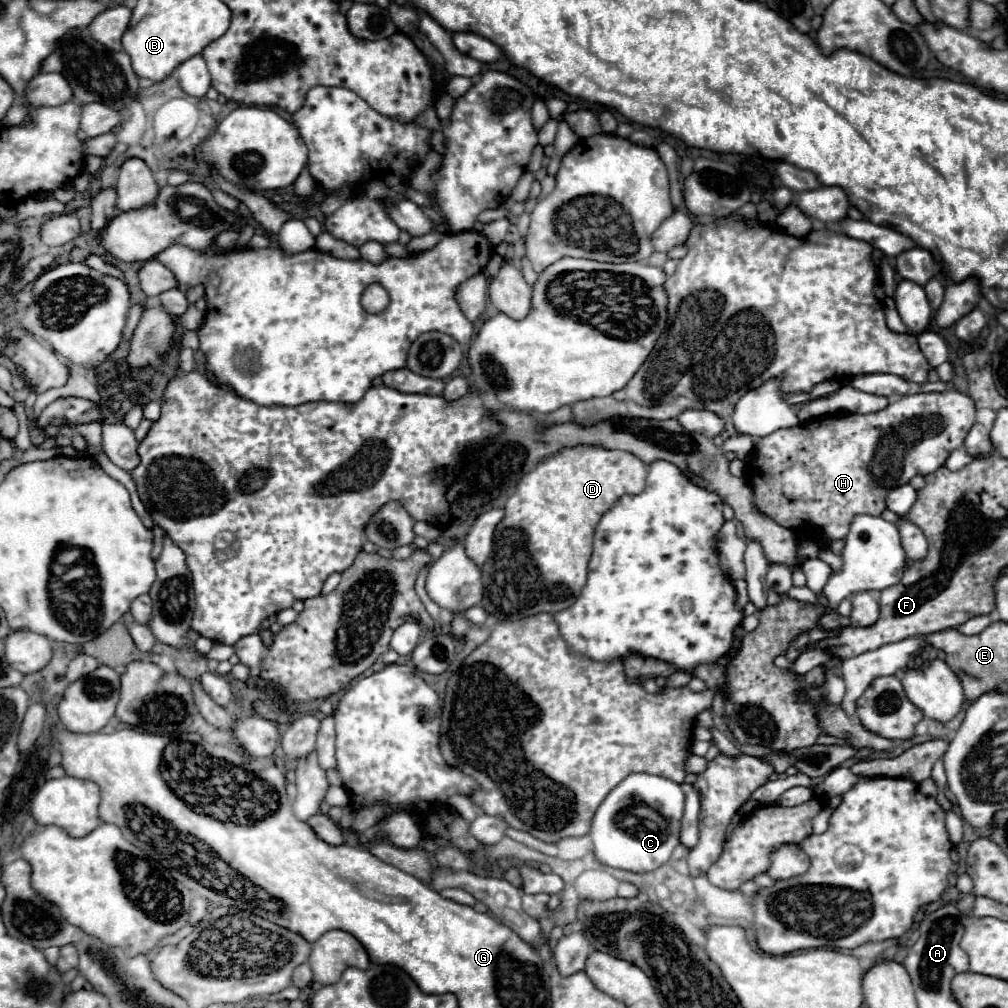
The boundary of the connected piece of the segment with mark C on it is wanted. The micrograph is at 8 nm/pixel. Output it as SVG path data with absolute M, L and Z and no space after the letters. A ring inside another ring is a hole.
M631 773L625 777L599 805L589 837L597 861L609 867L635 873L653 871L671 859L671 851L679 845L683 817L681 785L649 773ZM627 819L635 819L635 827L627 827Z

